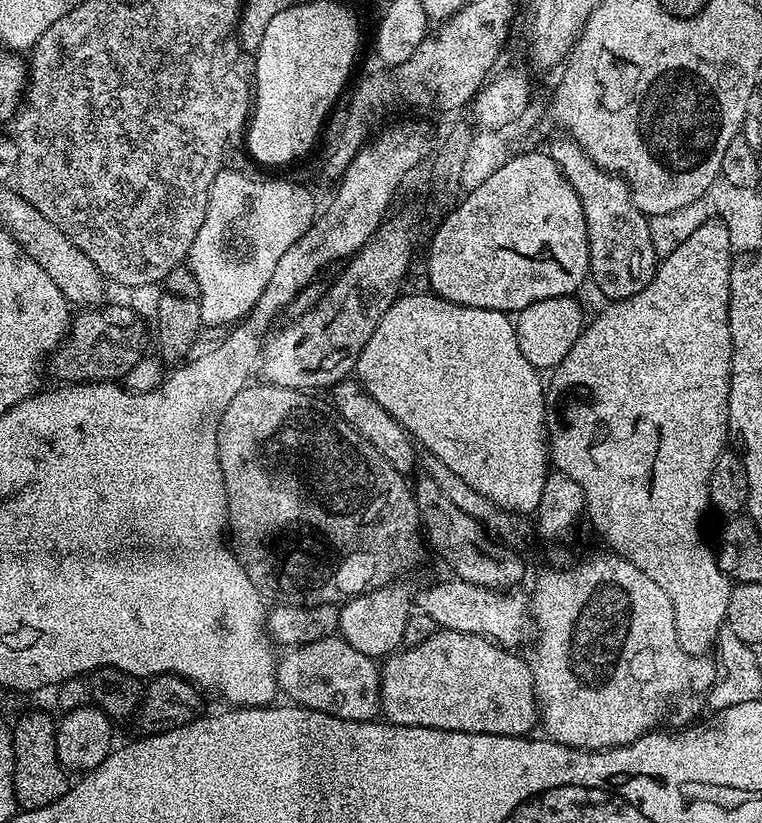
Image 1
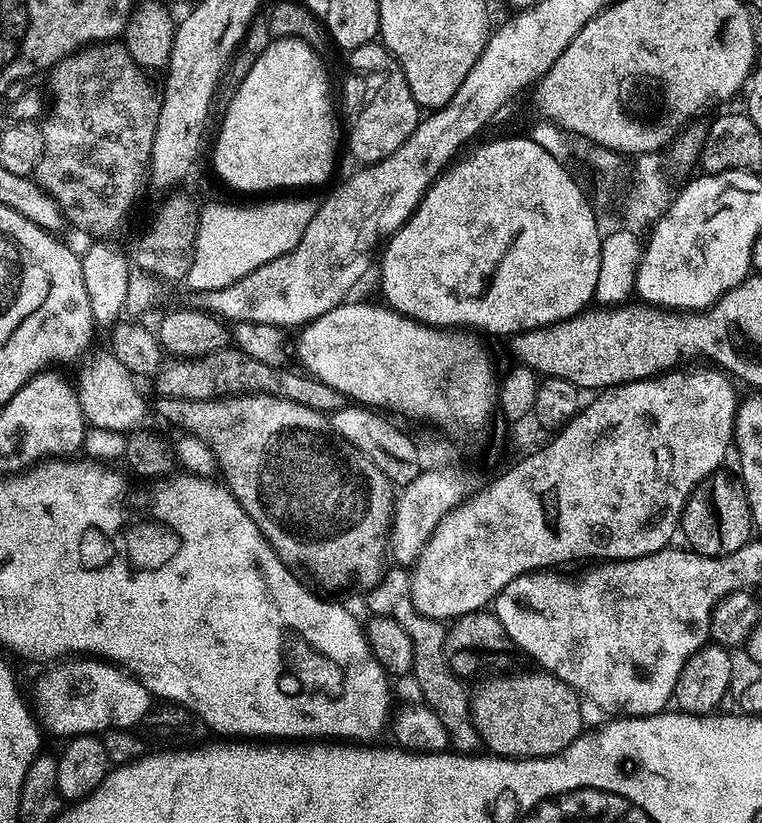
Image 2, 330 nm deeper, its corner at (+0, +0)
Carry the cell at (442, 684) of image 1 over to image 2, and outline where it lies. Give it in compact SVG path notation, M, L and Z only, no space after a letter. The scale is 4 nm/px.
M535 670L536 672L524 672L521 676L508 676L512 674L500 674L497 680L488 680L481 686L472 696L472 721L476 723L476 728L480 732L481 745L493 756L503 756L505 758L515 758L517 760L533 760L539 756L553 756L562 750L566 750L566 746L570 746L585 731L584 712L580 709L582 705L581 697L578 695L577 689L572 688L566 682L562 682L553 676L552 673L543 670Z

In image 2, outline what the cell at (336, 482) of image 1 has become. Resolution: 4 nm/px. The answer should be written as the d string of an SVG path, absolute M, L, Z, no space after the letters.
M266 394L195 400L193 404L172 404L172 396L168 396L164 412L168 412L169 425L180 426L183 420L188 420L185 429L196 424L195 435L211 438L219 467L228 474L227 487L242 510L254 518L258 530L262 530L285 566L301 573L309 572L324 588L370 590L380 583L386 571L384 558L389 551L394 485L366 454L333 434L325 413Z

